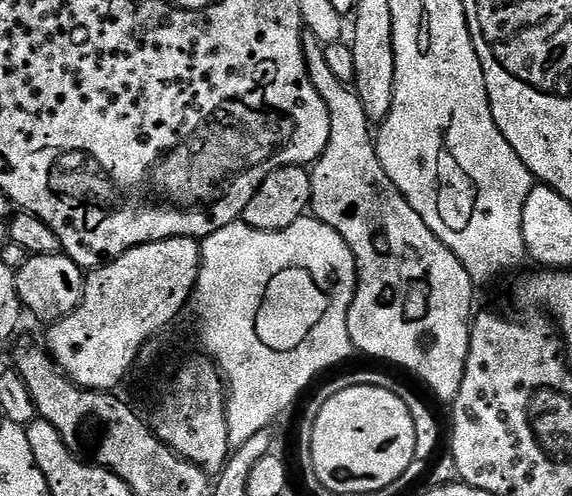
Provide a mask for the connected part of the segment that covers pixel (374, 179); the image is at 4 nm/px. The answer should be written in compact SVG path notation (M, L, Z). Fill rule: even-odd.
M306 30L302 34L302 45L312 86L316 86L316 94L320 94L320 98L324 98L324 106L328 106L330 123L328 146L310 172L312 215L314 219L332 226L332 230L344 238L358 267L358 288L348 310L350 340L359 353L362 351L366 356L375 356L378 360L387 360L390 364L399 364L415 372L440 399L452 402L458 396L468 358L470 325L475 311L474 280L460 258L456 258L456 254L452 254L452 250L436 238L434 229L428 227L424 218L420 218L420 214L416 214L416 210L406 201L395 177L384 170L368 114L364 114L364 106L353 87L336 78L335 70L331 69L325 57L324 44L316 34Z

